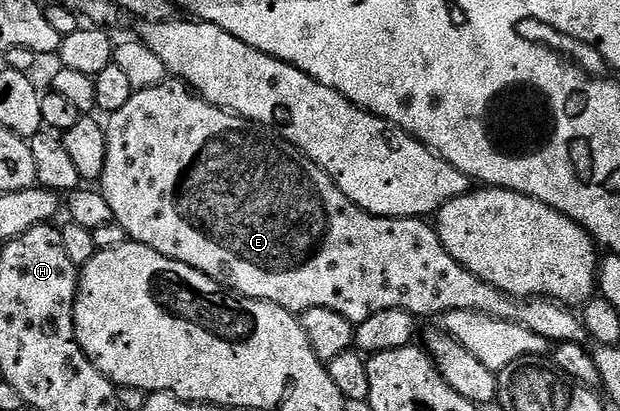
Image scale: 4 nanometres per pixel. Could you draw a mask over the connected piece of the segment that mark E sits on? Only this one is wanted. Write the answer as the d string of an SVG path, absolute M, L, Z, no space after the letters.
M169 79L149 89L135 90L130 103L126 103L122 111L113 113L107 118L104 134L106 151L98 188L106 203L110 203L113 222L124 228L123 236L137 241L139 245L158 251L158 255L166 255L170 259L181 261L202 271L210 279L214 279L219 285L241 297L248 297L252 301L269 301L297 315L306 312L310 307L326 307L330 311L338 311L338 315L353 323L364 321L370 315L378 315L378 311L391 309L404 309L417 319L428 317L431 313L443 315L452 313L456 309L465 309L471 313L485 313L486 316L499 321L515 321L516 324L534 331L534 335L542 335L550 343L566 341L580 343L585 340L583 320L577 314L575 317L572 314L575 312L571 308L551 299L517 300L515 297L507 297L504 293L499 293L497 289L490 287L470 271L466 271L448 254L446 247L442 247L435 228L427 220L419 217L376 217L365 209L359 209L349 197L338 191L338 187L332 182L330 175L326 175L326 171L322 171L289 141L283 141L281 137L254 121L247 121L244 117L238 117L226 109L219 109L206 103L179 79Z

